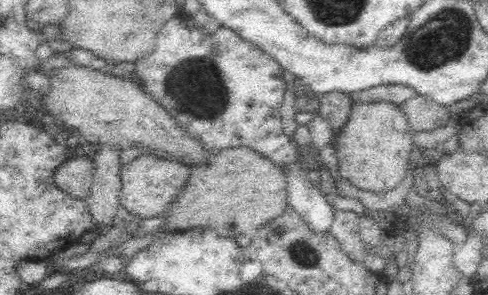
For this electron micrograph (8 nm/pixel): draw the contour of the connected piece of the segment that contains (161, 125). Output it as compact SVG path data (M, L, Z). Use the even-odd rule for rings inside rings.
M78 63L54 68L48 72L48 90L40 92L38 106L57 122L62 130L77 133L83 141L92 144L120 140L121 144L143 142L152 148L163 148L172 154L185 154L191 165L200 162L205 154L202 145L192 139L176 125L176 121L150 99L134 80L107 75L102 69Z

